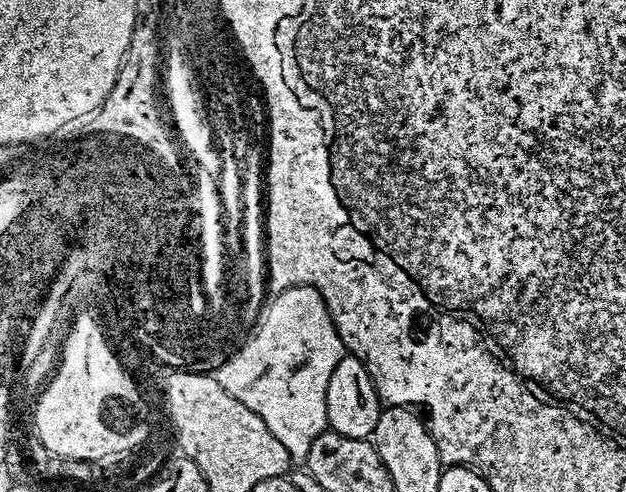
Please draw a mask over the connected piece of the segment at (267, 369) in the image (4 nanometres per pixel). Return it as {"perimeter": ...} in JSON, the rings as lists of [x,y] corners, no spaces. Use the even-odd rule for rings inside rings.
{"perimeter":[[[297,285],[271,296],[265,302],[252,332],[216,370],[216,376],[220,387],[224,387],[228,395],[240,399],[244,407],[256,411],[256,415],[264,419],[268,431],[272,431],[272,435],[276,435],[276,439],[284,443],[291,462],[302,463],[305,462],[315,439],[327,432],[328,379],[332,379],[332,371],[336,371],[336,363],[340,363],[342,356],[344,356],[344,346],[330,312],[326,309],[325,299],[315,291],[314,286]]]}

